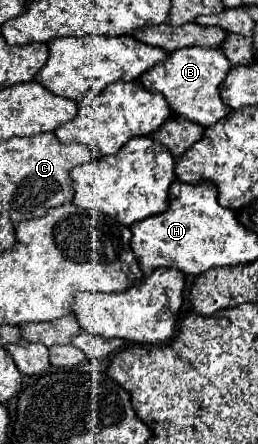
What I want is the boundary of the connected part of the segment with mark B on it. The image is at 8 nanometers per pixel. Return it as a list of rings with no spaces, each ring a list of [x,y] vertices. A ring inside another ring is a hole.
[[[182,47],[172,53],[168,53],[168,59],[164,63],[156,63],[156,67],[148,69],[144,75],[140,75],[140,83],[154,93],[162,93],[172,109],[172,113],[182,115],[186,119],[192,119],[204,127],[218,123],[230,107],[226,107],[220,99],[218,87],[226,79],[226,73],[230,71],[232,63],[220,55],[220,49],[210,47]]]

